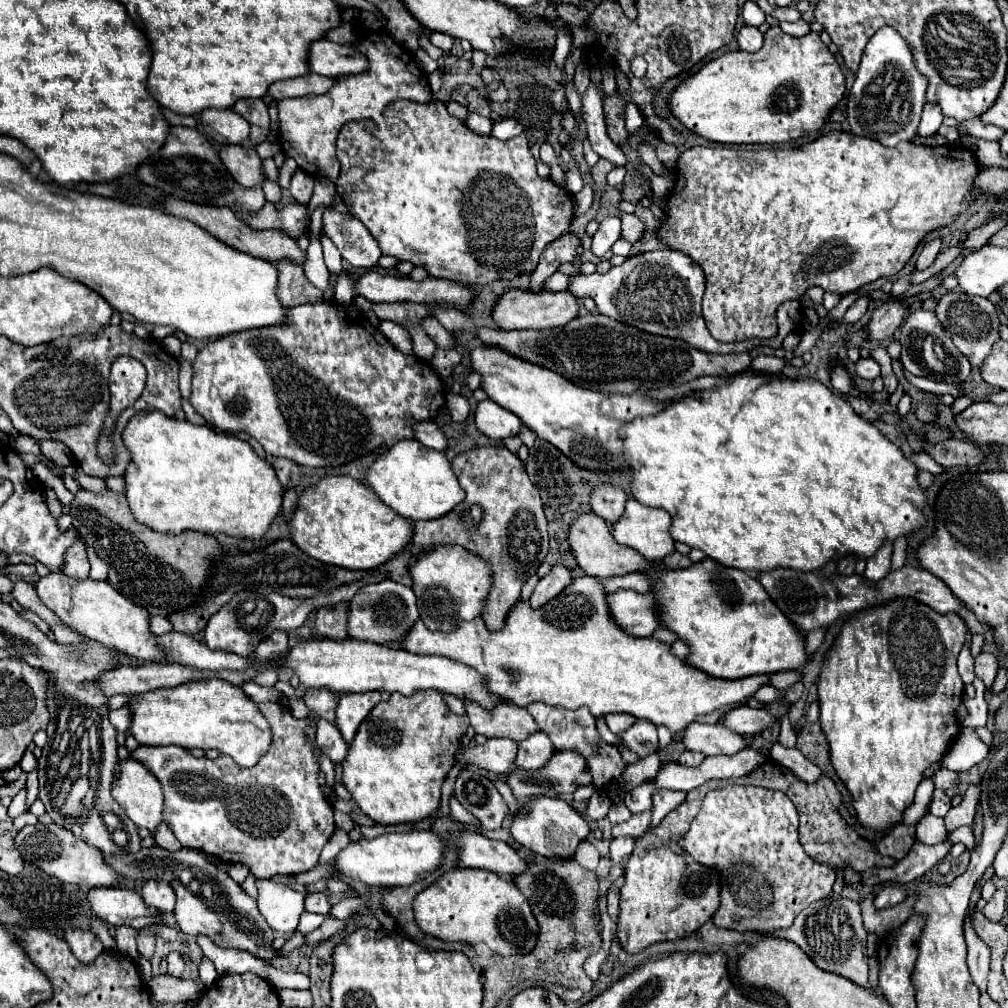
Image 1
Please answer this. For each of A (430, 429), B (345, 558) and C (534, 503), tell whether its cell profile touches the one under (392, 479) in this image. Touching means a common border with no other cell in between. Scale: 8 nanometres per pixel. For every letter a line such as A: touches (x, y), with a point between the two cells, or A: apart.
A: touches (427, 446)
B: touches (386, 504)
C: touches (454, 505)

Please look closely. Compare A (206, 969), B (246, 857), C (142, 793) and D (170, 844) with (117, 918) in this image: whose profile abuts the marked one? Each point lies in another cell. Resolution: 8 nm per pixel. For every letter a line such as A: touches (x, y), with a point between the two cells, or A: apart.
A: apart
B: apart
C: apart
D: apart

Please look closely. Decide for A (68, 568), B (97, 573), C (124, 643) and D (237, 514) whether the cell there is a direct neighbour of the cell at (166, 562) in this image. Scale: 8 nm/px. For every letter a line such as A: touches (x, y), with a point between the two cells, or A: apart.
A: touches (82, 536)
B: touches (100, 558)
C: touches (127, 598)
D: touches (159, 530)

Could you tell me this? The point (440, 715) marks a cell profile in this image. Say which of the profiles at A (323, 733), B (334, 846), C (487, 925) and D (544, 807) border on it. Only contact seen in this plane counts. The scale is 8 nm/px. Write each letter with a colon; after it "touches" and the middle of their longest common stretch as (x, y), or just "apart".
A: touches (345, 756)
B: apart
C: apart
D: apart

